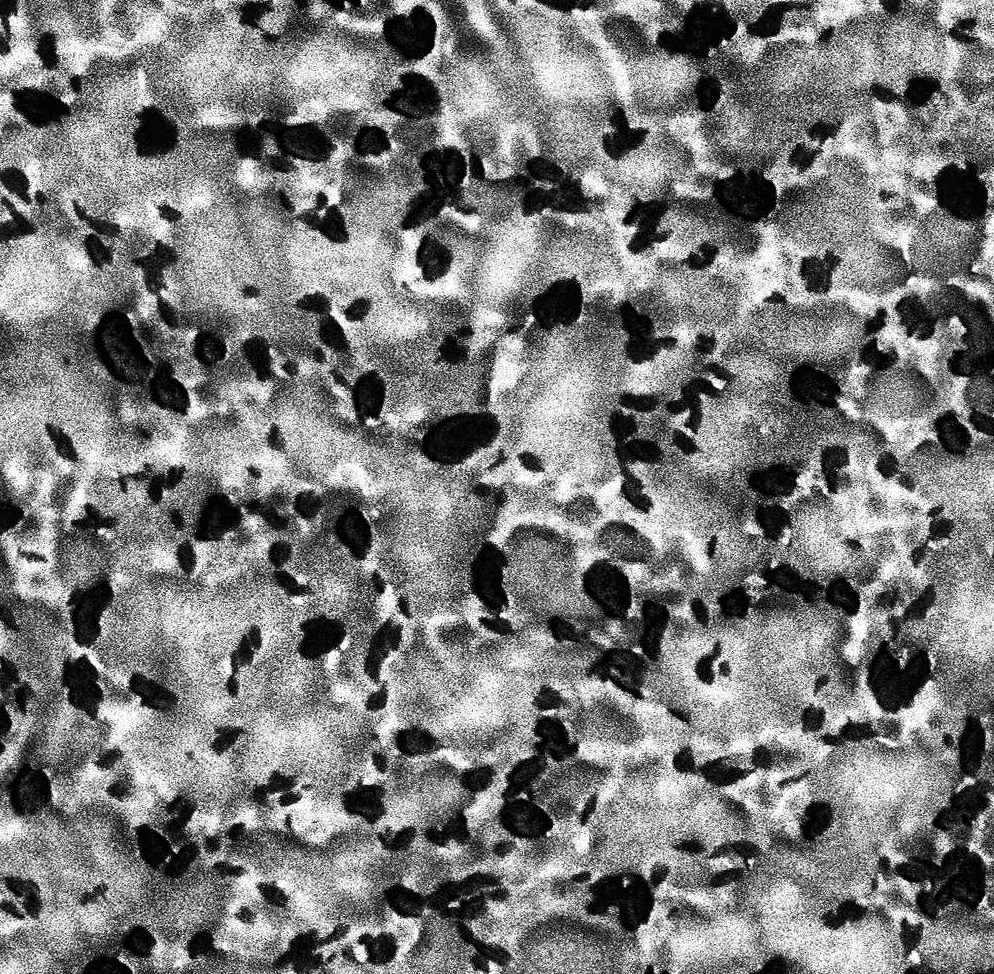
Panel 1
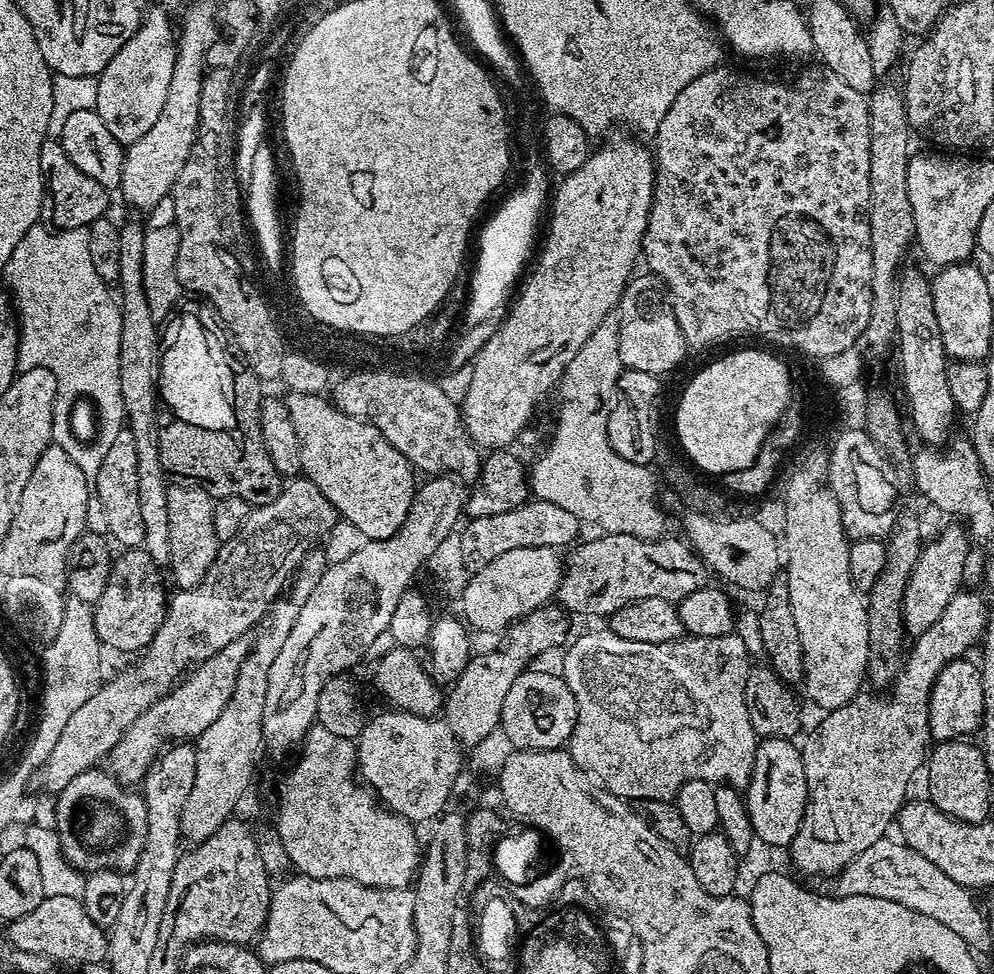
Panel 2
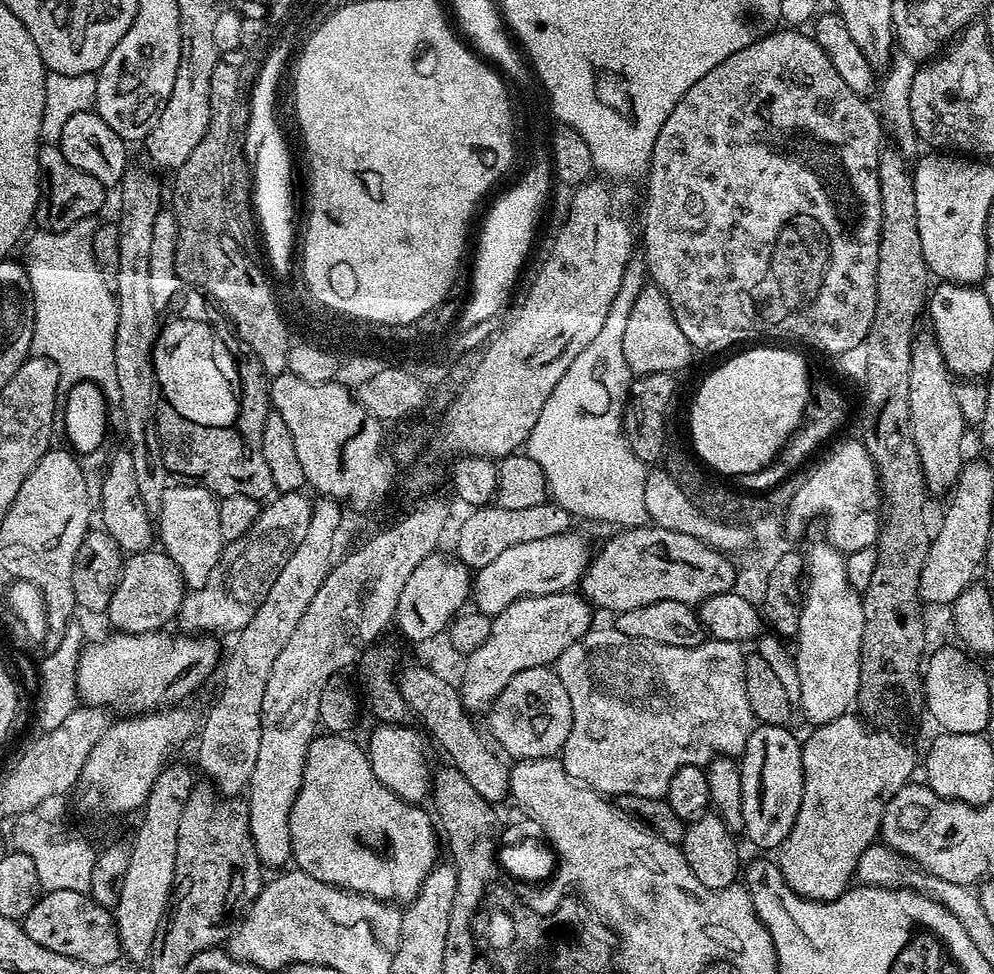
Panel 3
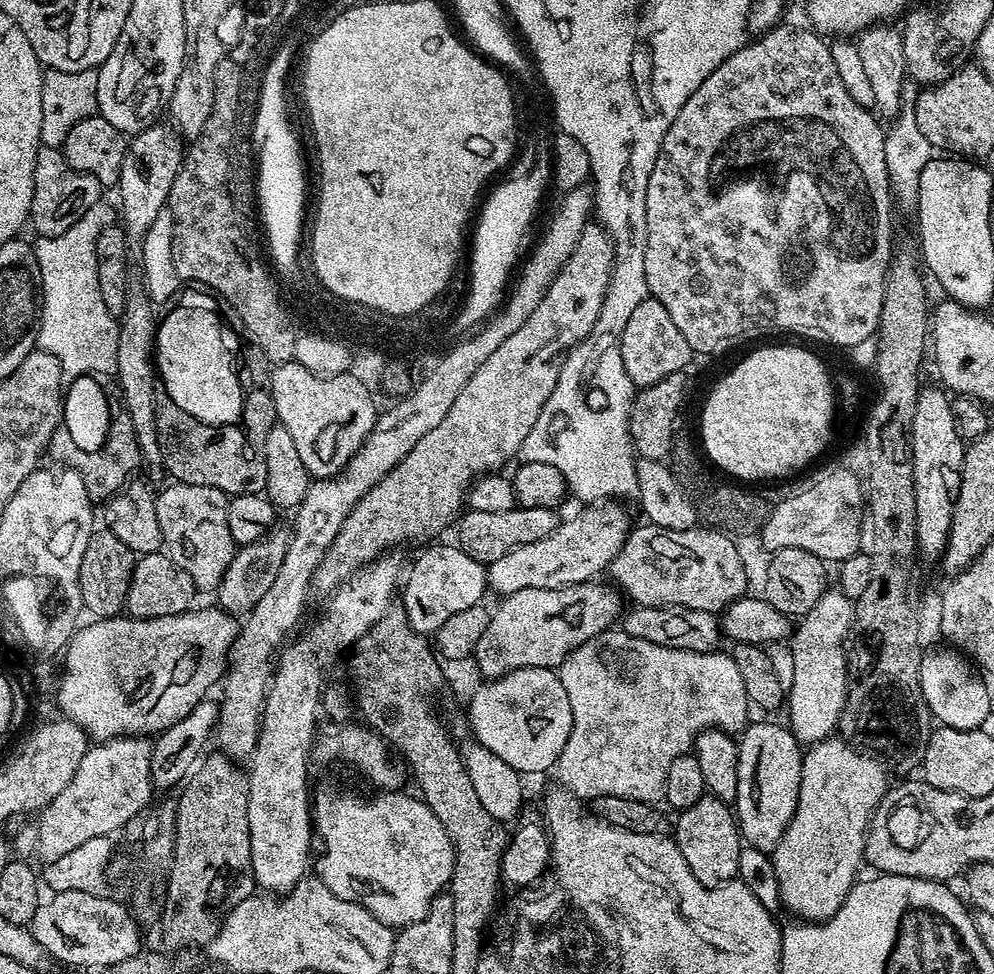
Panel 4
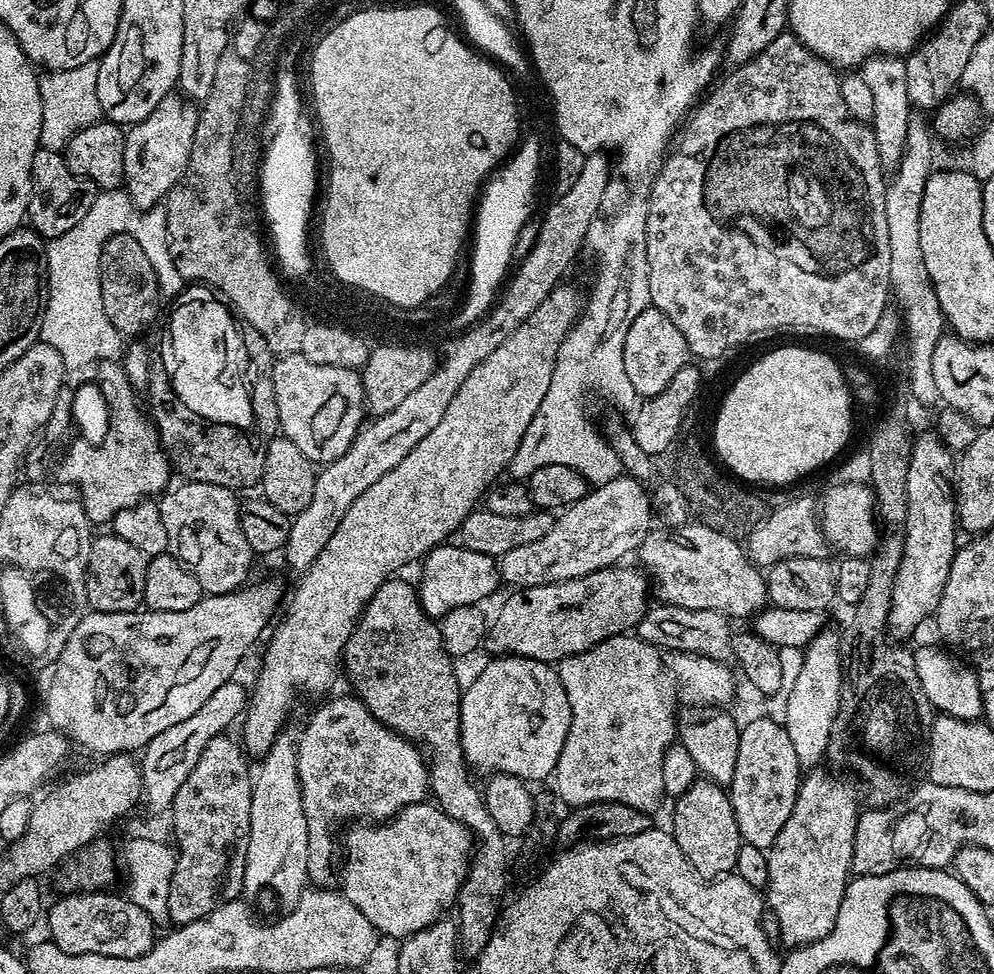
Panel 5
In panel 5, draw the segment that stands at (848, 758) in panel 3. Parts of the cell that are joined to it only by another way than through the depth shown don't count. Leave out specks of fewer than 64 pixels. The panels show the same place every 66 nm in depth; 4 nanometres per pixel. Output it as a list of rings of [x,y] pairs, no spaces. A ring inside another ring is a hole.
[[[809,771],[801,779],[794,810],[790,810],[786,826],[782,826],[778,838],[774,838],[766,852],[766,904],[771,915],[772,912],[776,915],[780,936],[788,946],[813,944],[834,930],[852,876],[854,830],[862,800],[852,789],[851,779],[843,780],[832,772],[820,771]]]

